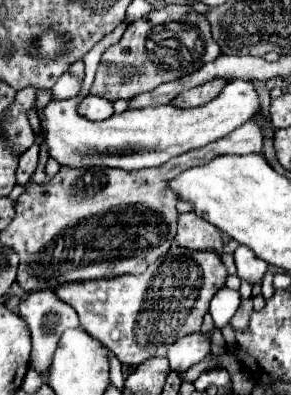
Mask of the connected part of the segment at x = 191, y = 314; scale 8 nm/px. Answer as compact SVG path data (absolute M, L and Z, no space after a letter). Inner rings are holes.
M171 248L139 276L125 274L117 278L69 282L55 288L55 294L75 308L81 318L81 328L103 342L121 364L139 366L153 356L165 356L165 348L179 338L199 332L209 302L221 288L225 288L225 280L227 268L219 256ZM147 300L149 310L143 312L143 332L135 332L137 316Z

